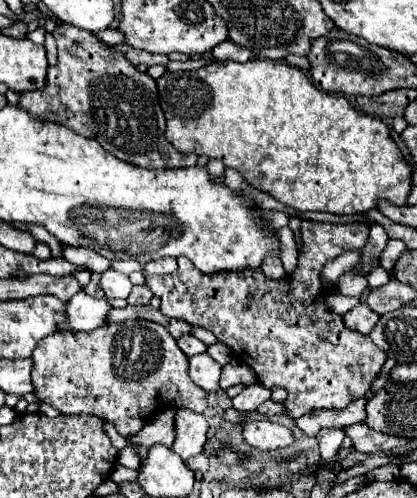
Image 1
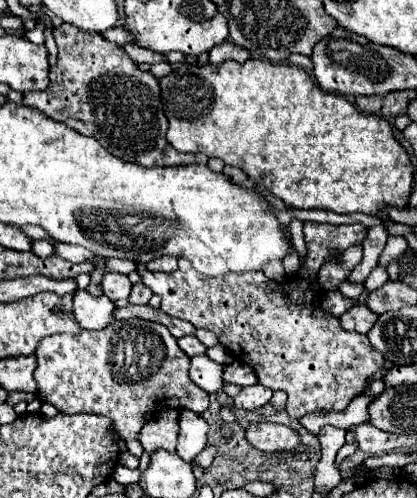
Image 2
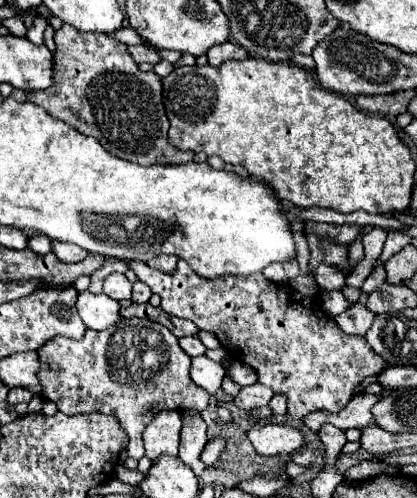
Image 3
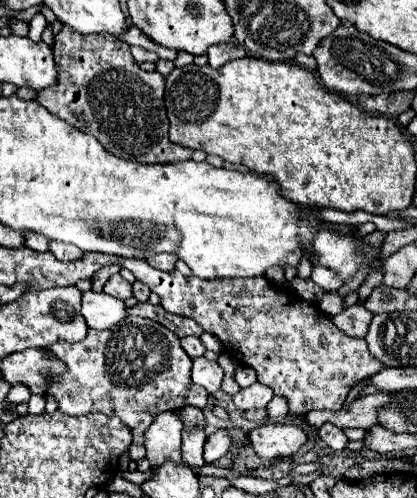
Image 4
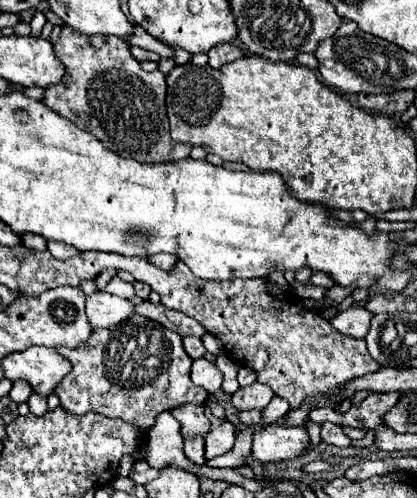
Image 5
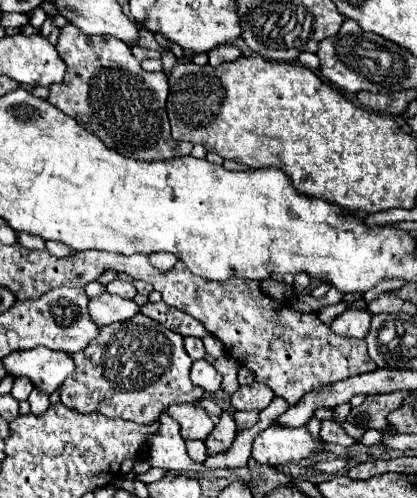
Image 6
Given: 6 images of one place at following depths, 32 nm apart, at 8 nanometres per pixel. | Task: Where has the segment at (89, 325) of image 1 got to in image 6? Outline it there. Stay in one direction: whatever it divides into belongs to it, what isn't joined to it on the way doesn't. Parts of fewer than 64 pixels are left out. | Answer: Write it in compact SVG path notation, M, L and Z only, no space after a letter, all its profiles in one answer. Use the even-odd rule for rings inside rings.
M106 292L102 296L91 298L88 310L90 310L90 316L96 324L108 326L112 322L130 320L132 316L136 316L140 312L140 306L130 298L112 296Z

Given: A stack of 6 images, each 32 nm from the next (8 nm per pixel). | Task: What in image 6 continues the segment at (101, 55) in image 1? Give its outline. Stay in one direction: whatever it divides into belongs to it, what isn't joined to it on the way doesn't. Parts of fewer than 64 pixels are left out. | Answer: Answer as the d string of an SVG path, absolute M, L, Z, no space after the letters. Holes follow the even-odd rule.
M74 24L60 28L56 50L68 68L62 84L50 86L48 102L78 120L108 148L146 162L170 160L192 152L194 144L188 142L184 142L184 152L178 152L178 142L170 136L166 116L168 80L162 70L142 70L126 44L112 36L88 36Z

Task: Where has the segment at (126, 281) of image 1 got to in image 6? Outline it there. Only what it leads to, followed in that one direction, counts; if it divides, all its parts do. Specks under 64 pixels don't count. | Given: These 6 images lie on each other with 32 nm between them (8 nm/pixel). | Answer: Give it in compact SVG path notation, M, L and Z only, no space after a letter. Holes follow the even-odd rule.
M116 278L114 282L110 282L110 284L106 286L106 290L108 290L110 294L122 296L122 298L134 298L134 296L138 294L132 282L124 282L124 280L120 280L120 278Z

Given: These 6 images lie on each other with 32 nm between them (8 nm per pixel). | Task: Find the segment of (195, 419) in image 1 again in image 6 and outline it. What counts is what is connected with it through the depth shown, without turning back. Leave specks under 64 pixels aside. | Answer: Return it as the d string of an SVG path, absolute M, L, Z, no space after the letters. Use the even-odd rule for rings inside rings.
M202 440L186 442L186 446L188 446L188 456L190 456L192 460L196 460L196 462L204 462L204 460L206 460L208 450L206 450L206 446L204 446Z

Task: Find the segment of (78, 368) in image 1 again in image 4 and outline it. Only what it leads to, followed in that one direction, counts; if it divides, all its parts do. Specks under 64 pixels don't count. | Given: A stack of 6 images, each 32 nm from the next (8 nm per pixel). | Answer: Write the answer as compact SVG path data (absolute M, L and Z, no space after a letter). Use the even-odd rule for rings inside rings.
M128 316L108 330L88 330L82 342L56 342L50 350L68 366L68 372L54 378L48 388L48 394L58 400L60 410L70 416L84 416L88 412L118 416L132 428L134 440L128 454L136 462L144 458L144 430L160 412L174 412L184 406L204 408L208 404L210 394L192 384L192 358L180 346L180 338L154 320Z

